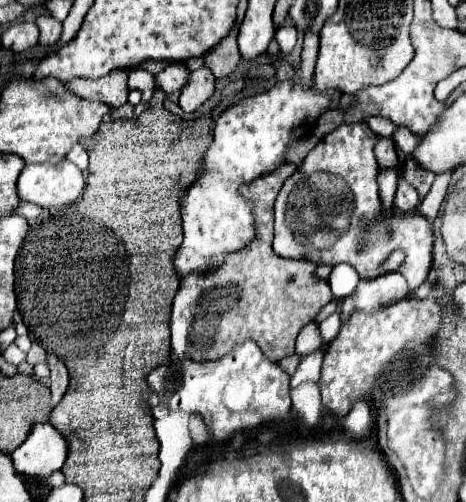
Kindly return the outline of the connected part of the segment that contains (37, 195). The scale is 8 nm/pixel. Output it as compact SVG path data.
M63 159L57 165L51 163L41 163L41 165L25 165L25 169L21 171L19 179L17 179L17 193L21 201L31 201L39 207L61 207L61 205L69 205L75 203L81 193L85 189L85 179L83 173L77 171L77 165L69 163L67 159Z

